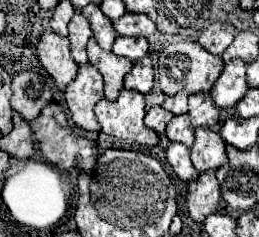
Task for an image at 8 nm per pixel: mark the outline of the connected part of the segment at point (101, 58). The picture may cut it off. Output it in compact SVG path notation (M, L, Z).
M90 38L90 42L88 42L88 60L104 76L104 94L110 100L116 98L122 88L124 74L132 68L132 60L122 58L122 56L114 54L112 50L102 50L96 42L96 38Z

